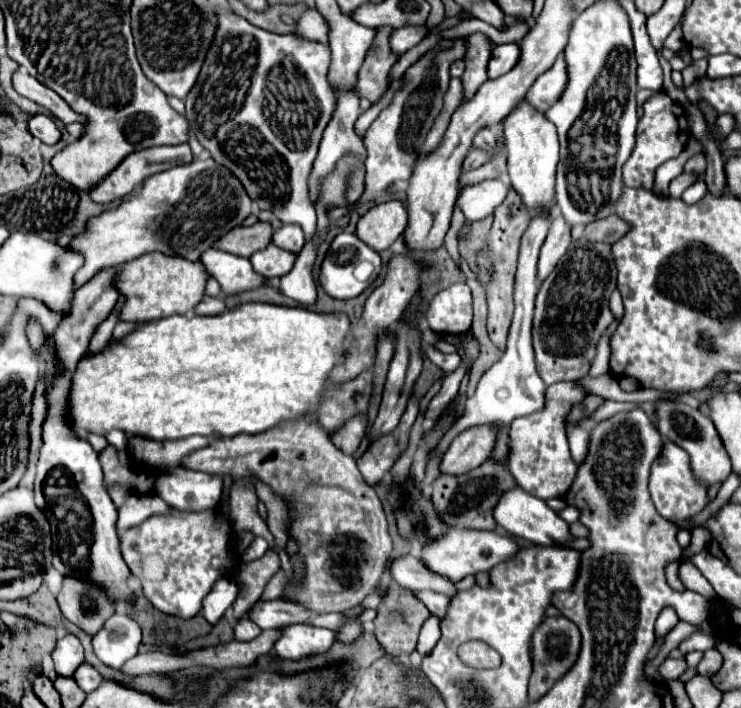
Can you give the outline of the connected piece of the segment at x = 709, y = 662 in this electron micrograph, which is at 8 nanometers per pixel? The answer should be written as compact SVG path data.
M713 651L713 655L703 655L703 659L701 659L699 667L697 667L699 675L713 675L713 673L717 673L721 669L721 661L723 659L721 659L719 651Z

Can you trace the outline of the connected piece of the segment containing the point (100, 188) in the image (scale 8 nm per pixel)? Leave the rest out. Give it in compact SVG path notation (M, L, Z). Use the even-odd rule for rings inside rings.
M173 145L173 147L149 147L149 149L141 149L141 151L135 151L131 153L129 157L125 157L105 179L101 179L91 191L89 191L89 197L95 201L95 203L111 203L111 201L117 201L117 199L123 199L125 195L129 195L133 189L137 189L147 177L149 173L155 175L155 173L161 173L161 171L167 171L171 167L179 167L179 165L187 165L193 161L193 155L191 155L191 149L189 145Z

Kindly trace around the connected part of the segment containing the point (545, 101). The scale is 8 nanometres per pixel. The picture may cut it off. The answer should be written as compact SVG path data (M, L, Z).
M561 57L559 61L555 61L555 65L547 73L539 75L539 79L531 85L531 89L527 91L527 97L525 97L527 103L531 107L535 107L537 111L545 113L551 107L551 103L555 103L559 99L559 93L563 93L561 91L563 85L567 85L565 71L567 71L567 65Z

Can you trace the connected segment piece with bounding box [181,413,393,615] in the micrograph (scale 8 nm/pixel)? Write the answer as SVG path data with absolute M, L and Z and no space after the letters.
M309 413L295 421L283 421L275 425L275 429L267 429L263 433L241 433L229 439L211 441L207 447L197 449L181 459L181 467L191 471L205 471L211 475L231 475L233 479L249 479L259 477L265 481L279 497L291 501L295 505L295 513L303 513L307 509L307 517L303 521L289 521L289 533L299 541L301 555L307 565L307 579L301 589L295 589L293 583L287 585L283 599L303 603L313 613L341 613L357 607L375 587L379 585L381 573L385 571L391 557L391 537L387 533L387 519L383 513L381 499L375 489L365 483L361 477L355 459L335 449L329 441L329 433L317 425L317 415Z

